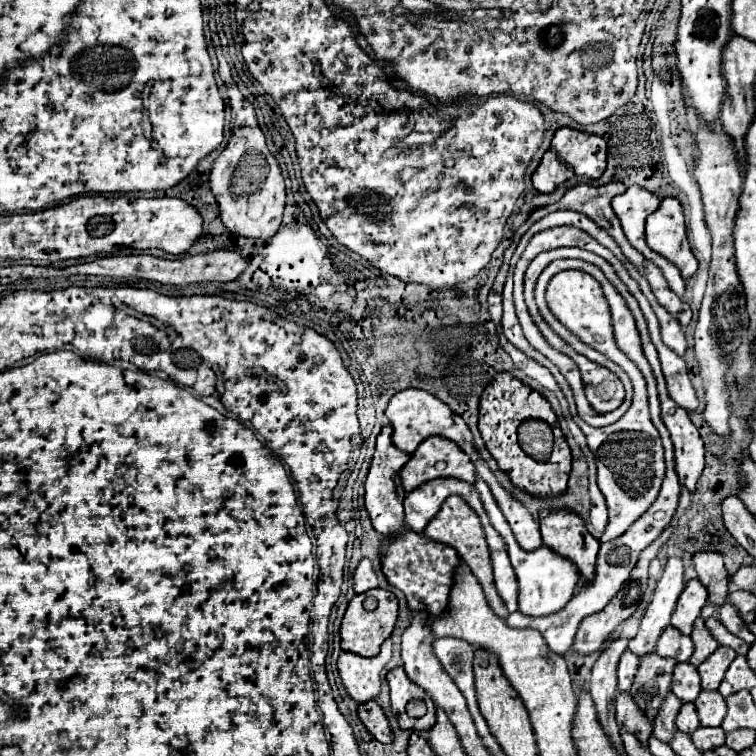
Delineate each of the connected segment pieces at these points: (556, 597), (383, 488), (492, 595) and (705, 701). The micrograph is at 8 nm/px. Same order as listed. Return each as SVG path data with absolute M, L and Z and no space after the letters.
M481 479L475 481L475 487L481 495L481 501L487 509L487 515L491 519L491 523L495 525L495 529L499 531L499 535L505 539L507 543L507 551L509 551L509 559L511 559L511 565L515 569L515 575L517 575L517 581L519 581L519 611L525 613L525 615L533 615L533 617L541 617L541 615L551 615L559 609L563 609L567 605L567 601L573 597L577 585L579 585L579 569L575 565L571 565L569 559L563 559L559 557L555 551L551 551L549 547L541 545L539 549L535 551L523 551L519 549L519 543L515 541L513 537L513 531L507 523L507 519L503 517L499 505L495 503L495 497L489 489L489 485Z
M391 425L383 427L379 437L377 437L377 449L369 467L369 475L365 481L365 507L369 511L371 523L375 527L375 531L393 537L395 533L399 533L403 529L403 499L405 499L405 489L401 485L401 469L403 465L409 461L409 453L399 451L393 441L391 441Z
M451 495L445 499L445 503L441 505L439 513L431 519L431 523L425 527L423 531L427 537L439 541L439 543L445 543L449 547L453 547L459 555L461 561L465 561L469 565L469 569L473 571L473 575L479 579L483 591L485 591L485 597L487 597L487 603L491 605L491 609L499 615L499 617L509 617L509 611L503 603L503 599L499 597L497 589L495 589L495 583L493 583L493 567L491 567L491 557L489 557L489 547L487 547L487 541L485 541L485 533L483 533L483 527L481 527L481 521L477 517L477 513L467 505L467 501L461 497L461 495Z
M701 691L695 699L695 707L703 727L719 727L727 711L725 699L719 691Z

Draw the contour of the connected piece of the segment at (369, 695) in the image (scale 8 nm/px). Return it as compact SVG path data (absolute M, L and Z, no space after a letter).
M387 639L377 657L359 657L353 653L341 653L339 657L339 675L351 699L355 703L367 703L375 699L381 691L379 671L391 659L391 639Z

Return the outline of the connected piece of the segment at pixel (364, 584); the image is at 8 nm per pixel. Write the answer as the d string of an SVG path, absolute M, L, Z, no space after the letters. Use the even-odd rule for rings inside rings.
M361 559L361 563L357 565L357 569L353 573L353 581L355 581L353 583L355 593L367 593L369 589L377 587L377 575L375 575L369 559Z

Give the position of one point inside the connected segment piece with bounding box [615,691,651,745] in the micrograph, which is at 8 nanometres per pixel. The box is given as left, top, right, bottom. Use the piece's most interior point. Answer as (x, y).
(629, 715)

